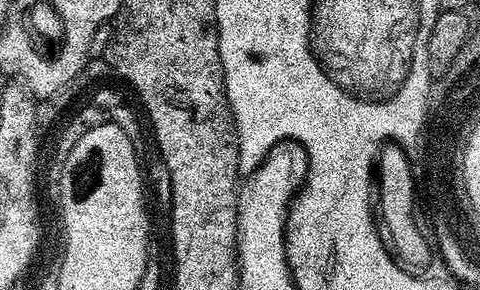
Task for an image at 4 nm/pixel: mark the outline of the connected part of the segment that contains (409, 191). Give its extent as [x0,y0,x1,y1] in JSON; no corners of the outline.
[376,142,434,270]

